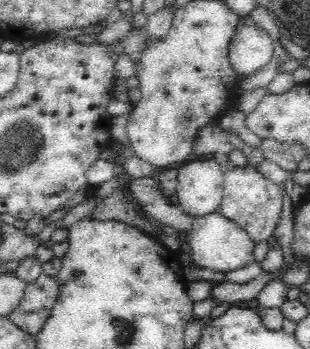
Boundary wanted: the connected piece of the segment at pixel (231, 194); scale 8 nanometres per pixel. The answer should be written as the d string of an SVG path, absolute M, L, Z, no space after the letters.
M253 162L242 167L224 169L222 203L217 211L232 220L247 232L252 241L268 241L274 236L282 211L282 190L280 184L268 180L253 166Z

